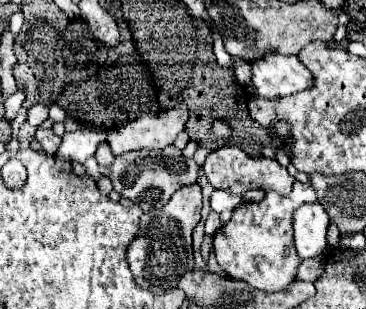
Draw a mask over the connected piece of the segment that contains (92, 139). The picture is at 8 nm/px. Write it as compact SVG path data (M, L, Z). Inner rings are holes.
M82 125L76 131L62 135L62 145L56 151L56 157L62 161L84 163L90 155L94 155L96 145L100 141L106 141L106 131L90 129L90 127Z

